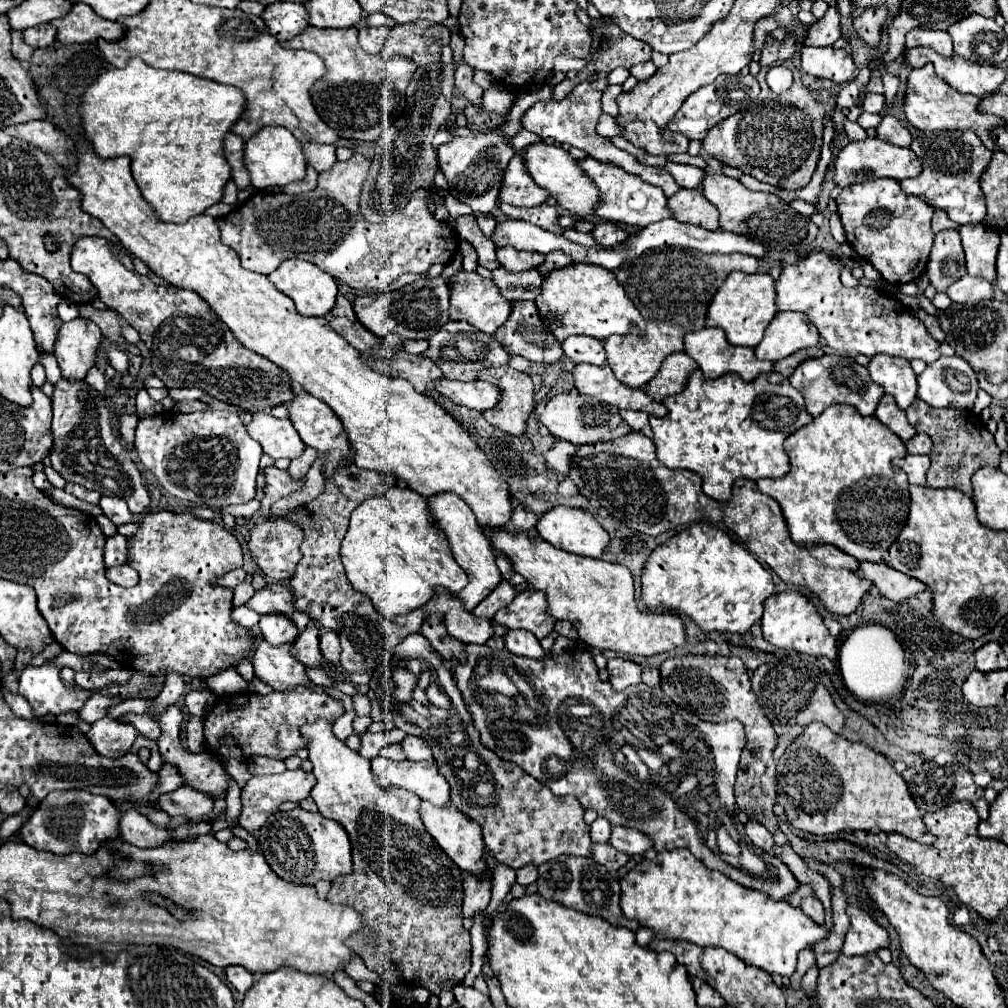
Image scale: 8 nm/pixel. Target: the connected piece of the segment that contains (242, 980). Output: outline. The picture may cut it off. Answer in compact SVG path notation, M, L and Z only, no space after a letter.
M228 966L228 968L224 968L224 972L226 972L228 982L242 994L254 984L254 976L248 970L244 970L242 966Z

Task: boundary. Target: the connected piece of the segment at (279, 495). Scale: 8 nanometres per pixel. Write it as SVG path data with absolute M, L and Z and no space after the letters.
M274 466L264 470L264 478L266 478L266 496L264 496L262 508L260 508L260 512L264 516L270 516L270 506L274 502L278 502L278 500L290 496L292 492L300 490L302 484L304 484L302 480L300 482L292 482L286 472L282 472L282 470L274 468Z

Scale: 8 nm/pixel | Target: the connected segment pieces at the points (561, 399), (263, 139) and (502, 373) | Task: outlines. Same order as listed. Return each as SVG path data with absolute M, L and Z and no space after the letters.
M566 392L566 394L554 394L542 414L538 416L540 424L544 424L552 436L560 438L560 440L568 440L572 444L588 444L588 442L606 442L610 438L618 438L618 436L624 436L630 430L630 426L622 420L620 412L616 406L604 406L604 404L598 404L596 398L588 398L584 394L578 394L578 392Z
M282 126L262 128L244 142L244 166L248 166L250 182L256 190L266 190L270 186L286 186L306 176L306 158L300 150L300 142Z
M494 366L482 370L478 380L488 380L500 388L500 402L492 410L486 410L484 418L506 434L524 434L526 418L534 410L532 378L510 366Z

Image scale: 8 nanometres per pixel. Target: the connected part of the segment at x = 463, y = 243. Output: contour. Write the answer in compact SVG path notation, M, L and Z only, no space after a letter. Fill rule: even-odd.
M460 240L460 250L462 254L462 266L466 272L474 272L476 266L478 266L478 256L476 256L476 250L474 246L468 242L468 240Z

